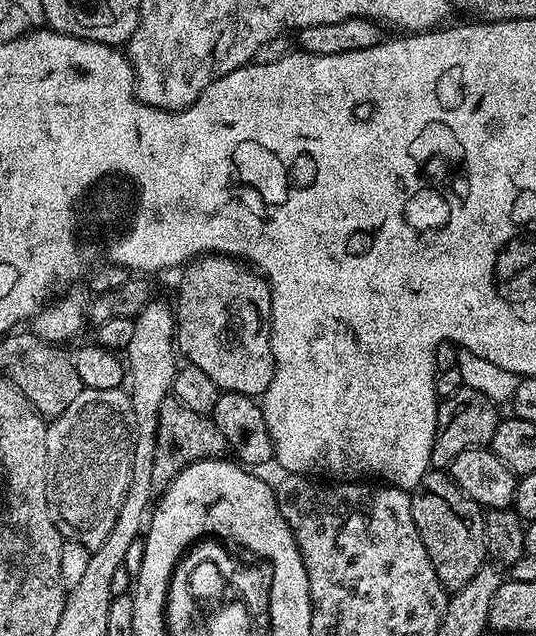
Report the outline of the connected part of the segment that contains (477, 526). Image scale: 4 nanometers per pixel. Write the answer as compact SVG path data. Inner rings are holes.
M429 469L422 481L411 492L414 525L418 525L422 545L426 545L426 553L434 565L434 573L438 573L438 581L444 590L451 593L462 589L478 569L485 566L486 548L484 545L484 516L479 503L474 502L462 488L452 480L452 476L440 469Z

